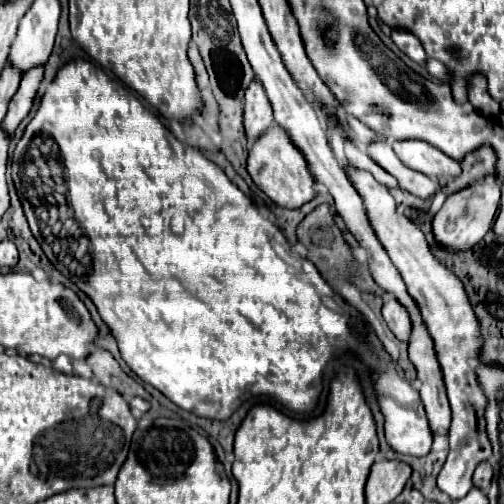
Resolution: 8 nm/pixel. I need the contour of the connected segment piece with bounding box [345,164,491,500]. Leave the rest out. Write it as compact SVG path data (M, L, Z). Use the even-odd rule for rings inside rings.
M347 164L345 172L351 180L351 186L363 198L369 222L371 222L379 242L387 250L389 258L401 272L409 294L419 304L423 320L435 342L439 364L443 368L443 380L447 386L449 404L453 410L453 420L451 420L451 430L449 430L451 450L449 450L443 470L439 472L437 486L445 494L449 494L451 500L465 498L465 494L473 486L471 476L473 476L475 466L479 462L491 458L491 442L485 432L485 416L483 416L487 398L477 384L475 368L469 364L469 358L479 358L481 334L479 334L477 316L473 314L471 302L465 294L461 280L453 272L449 272L441 262L437 262L433 258L423 232L405 214L397 212L397 204L395 204L393 196L389 194L389 190L383 184L379 184L369 172L353 168L351 164Z

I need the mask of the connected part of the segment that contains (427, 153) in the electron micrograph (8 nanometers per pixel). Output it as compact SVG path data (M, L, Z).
M403 140L403 142L395 142L393 150L395 150L397 158L401 158L401 162L407 168L415 168L417 172L421 172L429 178L453 180L461 174L461 164L459 162L445 156L441 150L433 148L427 142Z

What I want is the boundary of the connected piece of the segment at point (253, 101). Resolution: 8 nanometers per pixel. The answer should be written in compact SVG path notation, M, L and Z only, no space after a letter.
M257 80L247 88L245 100L243 100L243 124L247 140L253 142L261 134L269 130L273 122L273 108L265 96L263 86L257 84Z

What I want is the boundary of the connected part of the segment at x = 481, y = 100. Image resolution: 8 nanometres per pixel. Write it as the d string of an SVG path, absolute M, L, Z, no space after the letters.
M475 74L471 76L469 80L469 102L479 110L479 112L485 112L485 116L493 116L497 118L501 114L501 108L499 104L489 96L487 92L487 82L483 76Z

